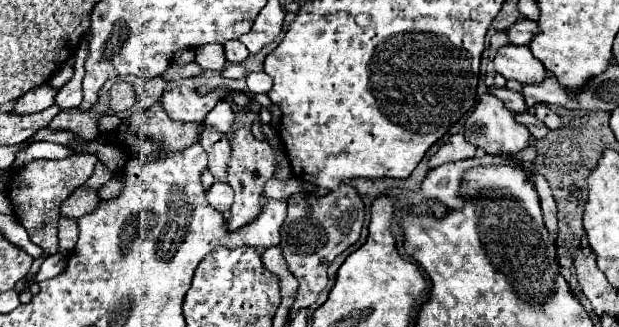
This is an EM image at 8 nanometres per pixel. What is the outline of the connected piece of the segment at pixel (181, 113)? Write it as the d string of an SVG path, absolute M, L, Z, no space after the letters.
M178 85L162 95L162 107L174 121L202 123L220 99L228 99L226 89L214 89L206 95L198 95L194 89Z

